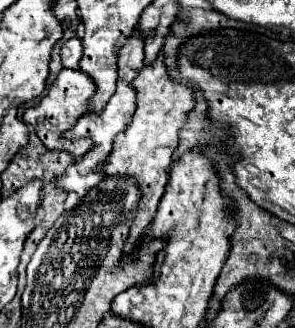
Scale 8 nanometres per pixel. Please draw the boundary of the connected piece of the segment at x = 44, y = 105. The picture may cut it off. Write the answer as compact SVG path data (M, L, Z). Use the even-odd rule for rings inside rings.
M63 68L55 80L55 84L51 86L49 94L35 106L35 108L29 108L25 112L25 122L35 126L37 130L37 136L41 138L41 142L45 144L45 148L49 150L69 150L73 152L75 158L81 158L87 150L93 148L93 142L89 140L89 146L85 148L79 148L79 146L71 146L67 138L63 138L63 132L71 130L77 122L77 118L89 110L89 104L91 104L91 98L95 96L97 92L97 84L93 82L93 78L89 78L85 72L81 70L69 70L69 68Z

